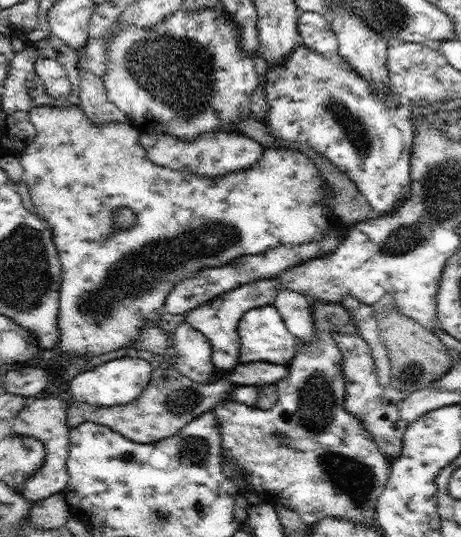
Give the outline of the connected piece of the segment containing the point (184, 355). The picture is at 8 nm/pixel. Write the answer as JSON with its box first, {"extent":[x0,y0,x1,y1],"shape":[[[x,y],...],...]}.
{"extent":[171,321,215,384],"shape":[[[184,321],[174,331],[172,341],[177,356],[171,367],[192,381],[208,384],[215,374],[209,339]]]}

